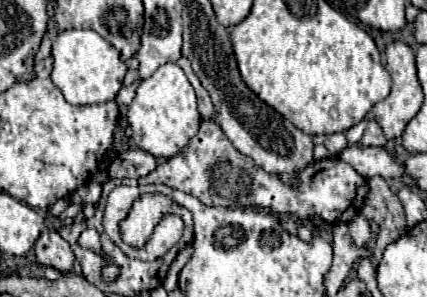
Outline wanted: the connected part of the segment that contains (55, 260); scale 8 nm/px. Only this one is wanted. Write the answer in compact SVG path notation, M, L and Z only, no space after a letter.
M46 231L34 245L36 249L36 259L38 263L46 267L54 267L60 273L70 273L74 269L74 251L72 247L56 233L56 231Z

